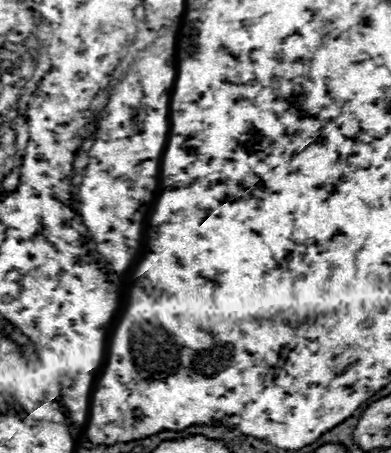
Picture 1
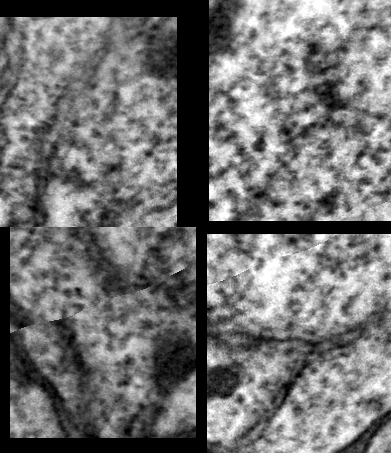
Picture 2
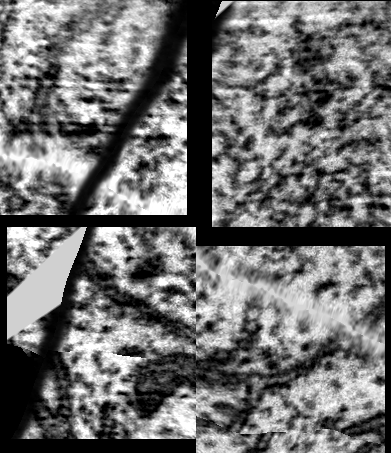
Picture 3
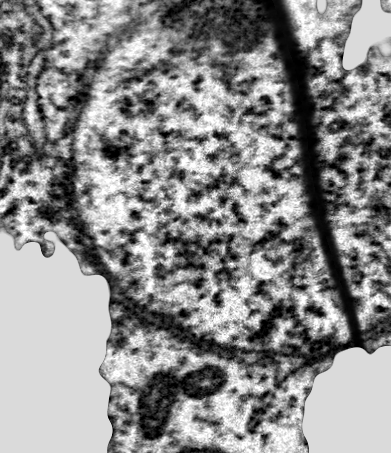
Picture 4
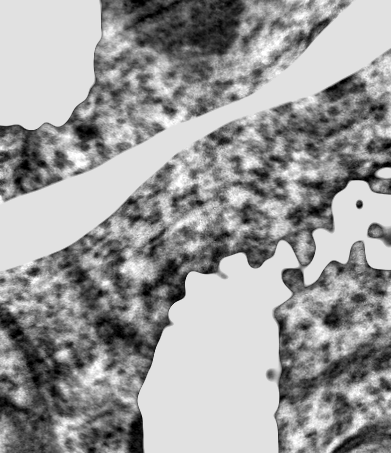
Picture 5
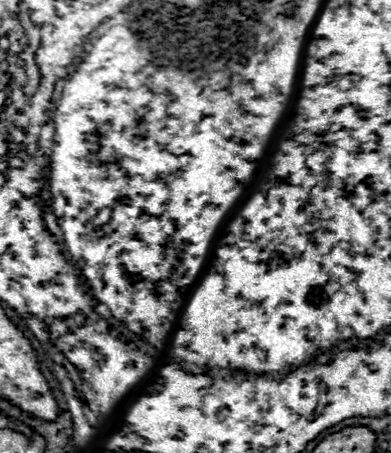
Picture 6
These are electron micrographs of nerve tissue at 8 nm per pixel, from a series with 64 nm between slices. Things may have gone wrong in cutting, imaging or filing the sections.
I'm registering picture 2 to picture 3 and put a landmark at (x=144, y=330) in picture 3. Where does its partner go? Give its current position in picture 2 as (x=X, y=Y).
(x=184, y=324)

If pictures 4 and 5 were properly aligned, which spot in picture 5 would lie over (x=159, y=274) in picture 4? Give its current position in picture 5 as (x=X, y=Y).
(x=145, y=290)

